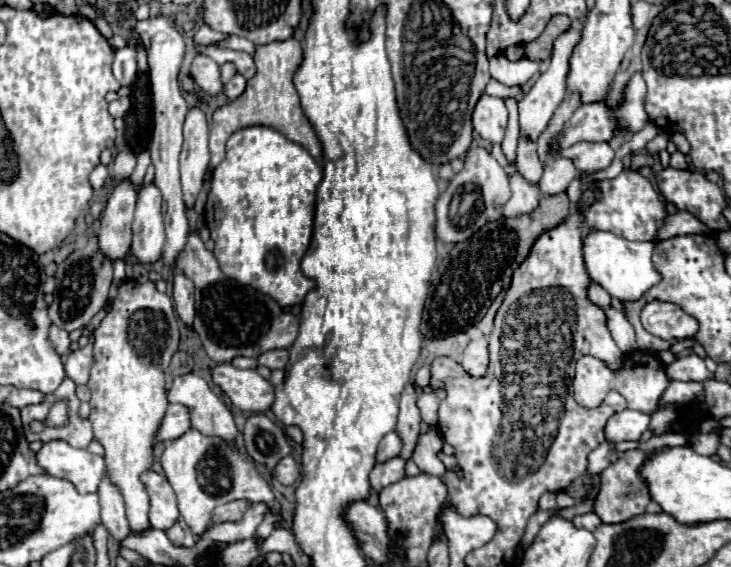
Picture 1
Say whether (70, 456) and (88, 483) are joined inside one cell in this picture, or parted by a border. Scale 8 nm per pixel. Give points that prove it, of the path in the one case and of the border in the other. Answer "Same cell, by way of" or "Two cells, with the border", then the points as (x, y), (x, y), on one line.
Same cell, by way of (88, 469)

